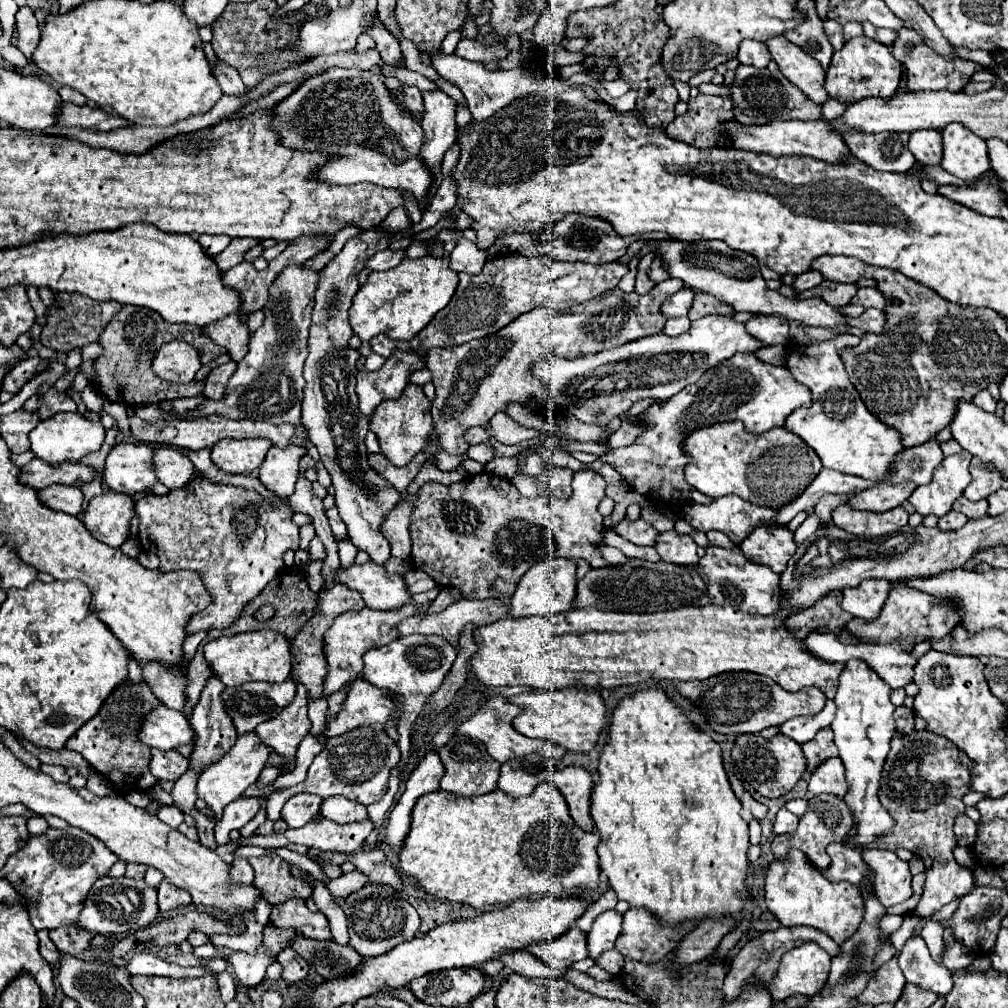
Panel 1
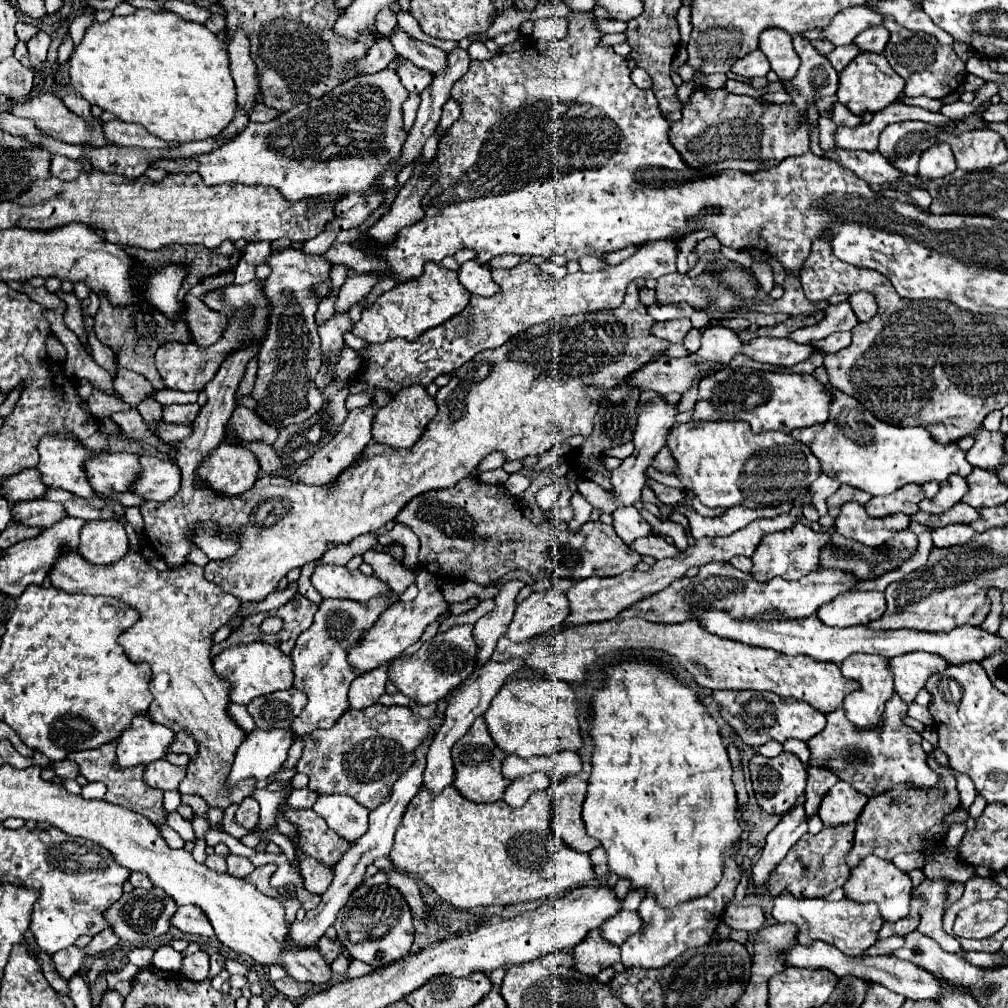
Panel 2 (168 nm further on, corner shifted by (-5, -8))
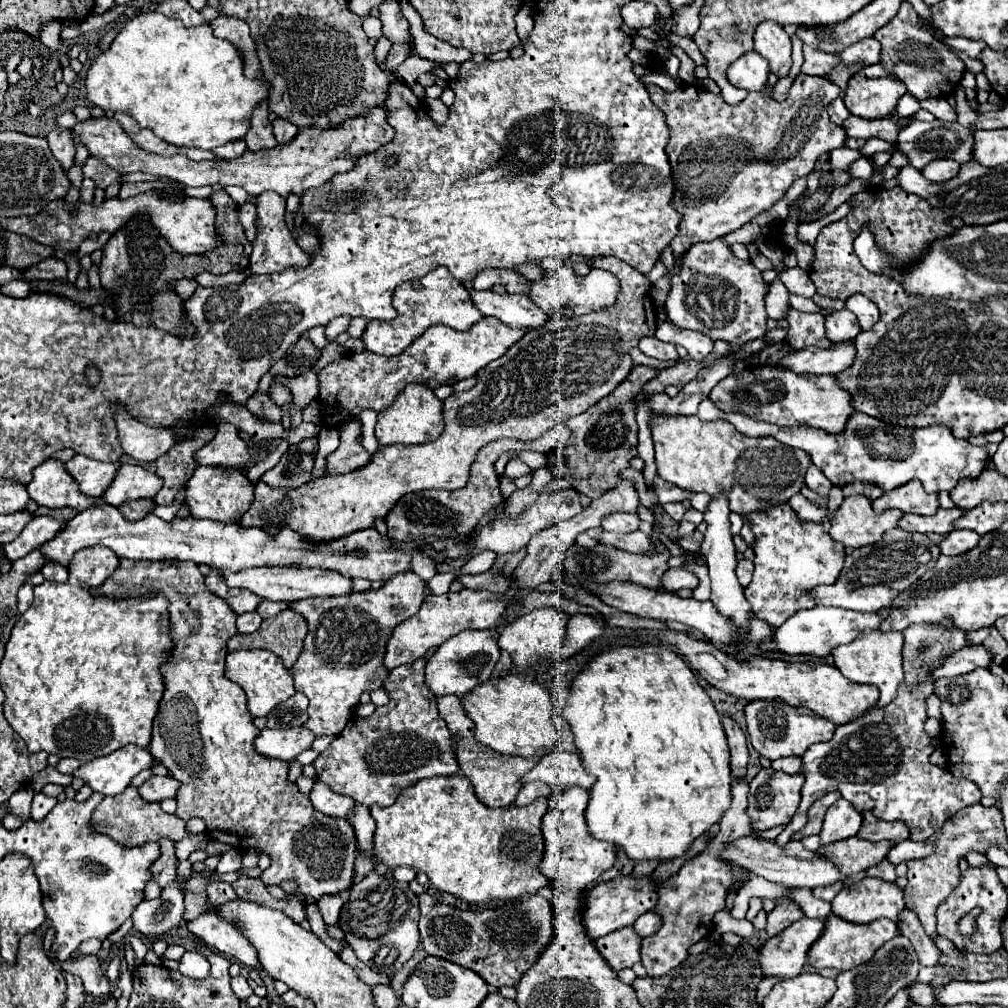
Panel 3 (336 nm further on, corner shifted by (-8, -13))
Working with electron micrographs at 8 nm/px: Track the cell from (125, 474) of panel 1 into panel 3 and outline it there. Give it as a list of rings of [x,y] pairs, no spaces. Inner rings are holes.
[[[75,455],[71,461],[65,463],[65,467],[75,477],[83,493],[99,497],[107,491],[107,487],[115,479],[115,473],[119,471],[121,463],[119,461],[105,463],[105,461],[95,461],[83,455]]]

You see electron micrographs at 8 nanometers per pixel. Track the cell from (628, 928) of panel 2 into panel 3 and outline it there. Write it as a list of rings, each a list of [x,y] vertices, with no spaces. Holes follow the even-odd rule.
[[[643,913],[635,923],[633,923],[633,929],[635,929],[635,933],[639,933],[639,937],[643,939],[643,937],[649,937],[649,935],[653,935],[657,929],[659,929],[659,925],[661,925],[661,919],[657,917],[657,913]]]

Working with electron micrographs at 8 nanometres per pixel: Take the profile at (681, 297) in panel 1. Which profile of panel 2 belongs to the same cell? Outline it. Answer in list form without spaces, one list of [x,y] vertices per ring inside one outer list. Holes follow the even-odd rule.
[[[682,318],[682,320],[670,320],[670,322],[658,322],[650,328],[650,334],[674,344],[682,344],[686,332],[692,328],[690,320]]]

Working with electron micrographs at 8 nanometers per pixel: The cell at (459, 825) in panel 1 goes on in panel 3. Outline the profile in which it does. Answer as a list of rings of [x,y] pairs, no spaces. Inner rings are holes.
[[[451,775],[451,777],[433,777],[433,779],[421,779],[419,783],[403,789],[403,793],[397,797],[397,801],[391,807],[377,807],[373,805],[371,809],[371,817],[377,821],[377,829],[375,829],[375,855],[379,857],[379,861],[387,867],[411,867],[415,871],[421,871],[429,877],[431,885],[439,891],[451,893],[467,903],[473,905],[485,905],[485,903],[495,903],[495,901],[507,901],[507,899],[521,899],[521,897],[529,897],[539,893],[539,889],[543,887],[551,887],[551,881],[547,881],[547,877],[539,871],[541,859],[543,859],[543,849],[545,849],[545,841],[543,841],[543,833],[541,833],[541,817],[547,811],[547,799],[537,799],[527,807],[499,807],[499,809],[489,809],[485,807],[473,793],[473,787],[469,783],[469,779],[465,779],[463,775]]]

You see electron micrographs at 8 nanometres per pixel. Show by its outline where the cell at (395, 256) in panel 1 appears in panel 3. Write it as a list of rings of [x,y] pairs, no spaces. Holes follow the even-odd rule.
[[[335,317],[333,321],[329,321],[329,325],[325,329],[329,341],[333,341],[339,333],[343,333],[349,327],[349,323],[351,323],[351,317]]]

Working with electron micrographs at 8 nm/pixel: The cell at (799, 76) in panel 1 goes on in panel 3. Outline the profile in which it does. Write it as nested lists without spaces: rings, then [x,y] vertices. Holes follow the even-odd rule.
[[[763,21],[755,31],[755,51],[769,61],[771,73],[787,77],[791,69],[791,39],[775,21]]]

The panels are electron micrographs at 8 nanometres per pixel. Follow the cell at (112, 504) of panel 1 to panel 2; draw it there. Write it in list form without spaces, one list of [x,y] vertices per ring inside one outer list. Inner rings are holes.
[[[92,520],[86,522],[86,526],[80,532],[80,544],[78,552],[96,566],[114,564],[128,552],[128,536],[120,520]]]

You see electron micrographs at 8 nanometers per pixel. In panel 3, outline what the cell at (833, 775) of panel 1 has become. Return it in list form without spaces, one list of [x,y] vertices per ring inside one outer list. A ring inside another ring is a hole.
[[[841,797],[825,813],[823,829],[819,833],[821,843],[827,845],[827,843],[833,843],[833,841],[857,835],[857,831],[861,827],[861,821],[863,821],[861,813],[847,799]]]

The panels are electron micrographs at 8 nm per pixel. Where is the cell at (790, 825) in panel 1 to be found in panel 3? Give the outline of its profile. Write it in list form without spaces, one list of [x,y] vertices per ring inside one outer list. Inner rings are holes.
[[[911,625],[903,635],[905,679],[899,685],[897,697],[881,709],[869,709],[863,717],[857,717],[845,725],[837,725],[831,741],[815,743],[811,749],[807,749],[803,755],[803,799],[793,821],[789,821],[785,831],[775,839],[777,845],[787,845],[793,833],[805,827],[811,803],[823,797],[827,791],[839,789],[841,795],[859,811],[873,811],[885,821],[905,821],[911,827],[911,839],[915,841],[931,837],[959,809],[981,801],[983,795],[975,783],[951,777],[949,769],[941,769],[929,763],[931,739],[923,729],[927,719],[925,697],[933,693],[933,683],[927,681],[925,675],[947,655],[965,647],[967,637],[961,631],[947,633],[935,625]]]

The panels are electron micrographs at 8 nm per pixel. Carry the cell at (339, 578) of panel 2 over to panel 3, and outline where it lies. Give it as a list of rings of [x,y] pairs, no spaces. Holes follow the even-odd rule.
[[[257,567],[245,569],[239,573],[223,571],[223,579],[229,587],[243,587],[253,591],[255,595],[269,601],[299,601],[307,597],[341,597],[353,593],[353,581],[347,577],[339,577],[339,573],[331,573],[329,569],[279,569],[279,567]]]

